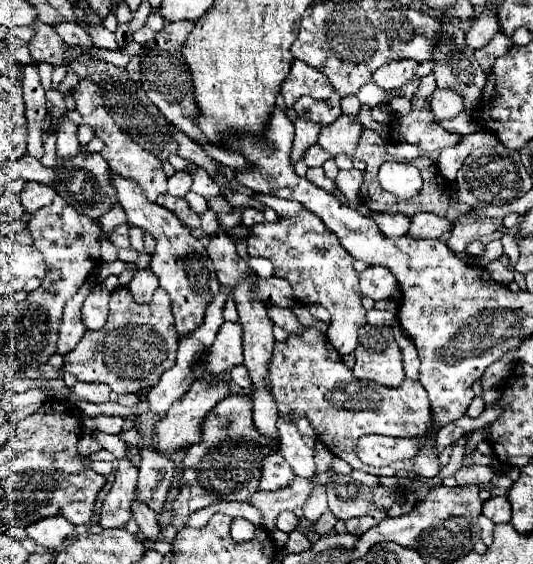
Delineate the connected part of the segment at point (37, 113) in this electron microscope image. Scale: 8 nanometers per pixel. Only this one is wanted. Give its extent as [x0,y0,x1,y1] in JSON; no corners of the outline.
[22,63,46,159]

